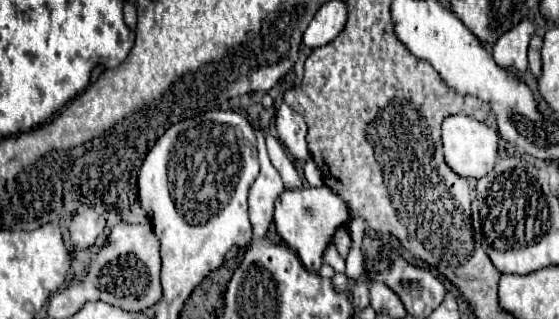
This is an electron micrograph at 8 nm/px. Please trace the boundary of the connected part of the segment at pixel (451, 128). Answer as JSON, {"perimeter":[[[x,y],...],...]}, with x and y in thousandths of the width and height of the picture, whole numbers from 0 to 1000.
{"perimeter":[[[832,357],[800,364],[789,389],[789,445],[792,445],[792,483],[800,520],[825,558],[864,558],[882,533],[886,495],[889,495],[889,451],[893,420],[875,401],[864,382],[853,382],[850,370],[839,370]]]}

